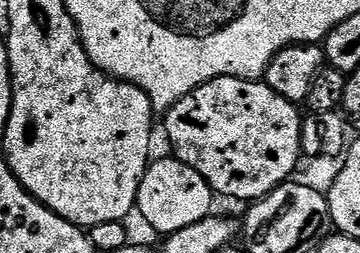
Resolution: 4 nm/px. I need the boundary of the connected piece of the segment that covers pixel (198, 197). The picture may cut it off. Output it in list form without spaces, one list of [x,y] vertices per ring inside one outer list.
[[[167,158],[168,160],[153,159],[144,172],[142,182],[138,186],[135,211],[156,232],[171,234],[178,230],[186,230],[186,226],[194,226],[194,222],[202,222],[213,211],[212,200],[214,193],[212,187],[190,166],[181,160]]]

